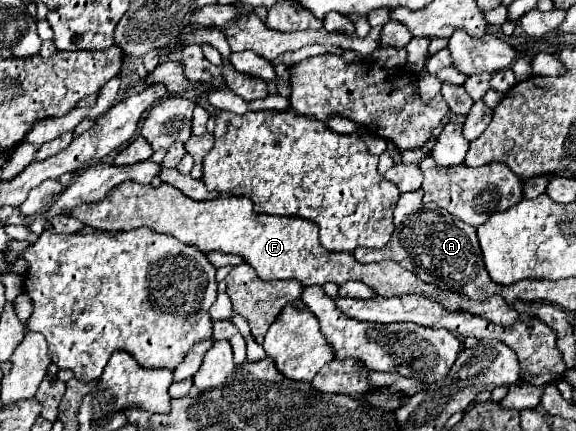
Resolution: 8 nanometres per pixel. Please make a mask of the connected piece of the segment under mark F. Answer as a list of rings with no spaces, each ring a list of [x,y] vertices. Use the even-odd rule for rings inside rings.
[[[125,181],[109,191],[103,201],[95,205],[79,207],[75,213],[67,213],[101,231],[131,231],[137,227],[151,227],[157,233],[173,235],[175,239],[197,247],[203,253],[223,251],[241,255],[259,277],[265,281],[273,279],[295,279],[303,287],[323,285],[327,281],[343,285],[351,279],[363,281],[373,287],[381,297],[401,297],[403,293],[423,295],[423,281],[415,273],[403,269],[393,261],[381,263],[359,263],[351,253],[335,253],[319,243],[319,227],[315,221],[301,217],[277,217],[259,215],[251,209],[247,197],[227,197],[213,201],[195,201],[185,197],[179,189],[163,183],[161,187],[139,185]]]

